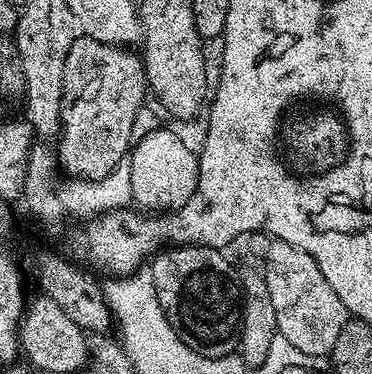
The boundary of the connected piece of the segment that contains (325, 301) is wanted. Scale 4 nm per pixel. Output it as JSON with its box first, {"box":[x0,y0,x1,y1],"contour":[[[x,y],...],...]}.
{"box":[264,239,348,356],"contour":[[[274,239],[267,246],[264,262],[264,278],[272,306],[276,308],[278,334],[288,337],[304,353],[329,356],[336,337],[340,337],[340,329],[344,329],[348,312],[344,301],[336,297],[336,289],[328,285],[328,277],[324,277],[320,265],[307,251],[288,245],[283,239]]]}

